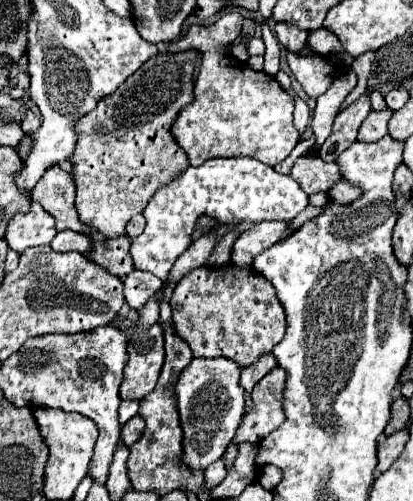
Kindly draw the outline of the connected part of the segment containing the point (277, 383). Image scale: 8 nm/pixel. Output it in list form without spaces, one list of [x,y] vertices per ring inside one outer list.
[[[274,368],[266,374],[252,390],[254,410],[242,418],[240,428],[236,430],[234,440],[240,442],[260,442],[268,432],[276,430],[284,422],[282,410],[282,390],[284,390],[286,372],[282,368]]]

